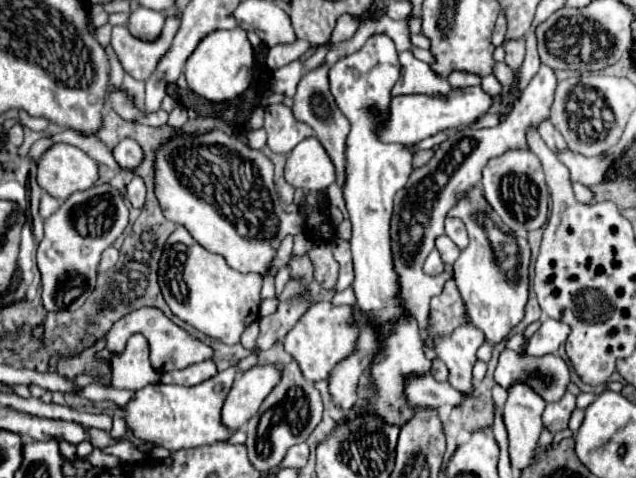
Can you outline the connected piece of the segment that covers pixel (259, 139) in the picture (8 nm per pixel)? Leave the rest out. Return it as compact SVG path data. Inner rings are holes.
M260 128L260 130L252 130L252 132L246 132L248 134L248 140L250 140L250 146L254 150L262 150L266 146L266 132Z

